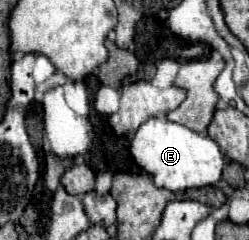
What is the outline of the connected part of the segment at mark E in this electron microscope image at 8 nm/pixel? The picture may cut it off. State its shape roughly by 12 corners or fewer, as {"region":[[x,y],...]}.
{"region":[[149,118],[131,156],[171,192],[217,184],[209,136]]}

